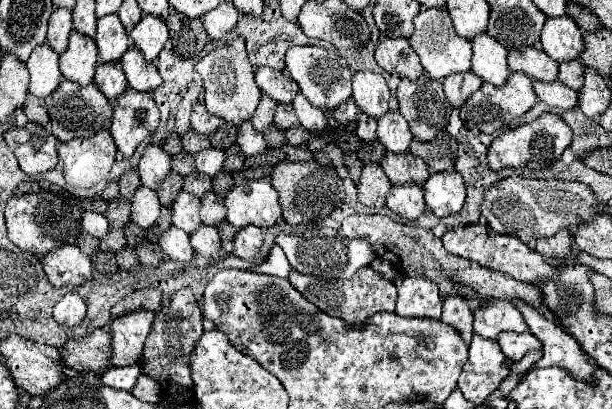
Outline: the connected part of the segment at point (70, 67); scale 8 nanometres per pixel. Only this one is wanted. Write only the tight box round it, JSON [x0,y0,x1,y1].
[60,31,98,87]

